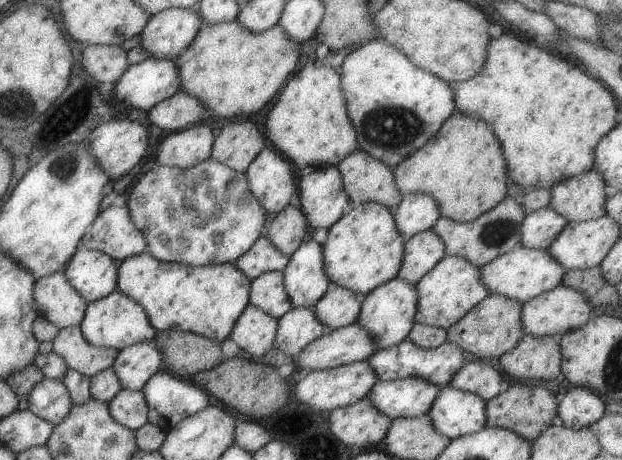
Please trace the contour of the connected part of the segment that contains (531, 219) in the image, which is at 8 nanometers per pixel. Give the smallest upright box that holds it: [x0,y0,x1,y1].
[520,206,567,251]

